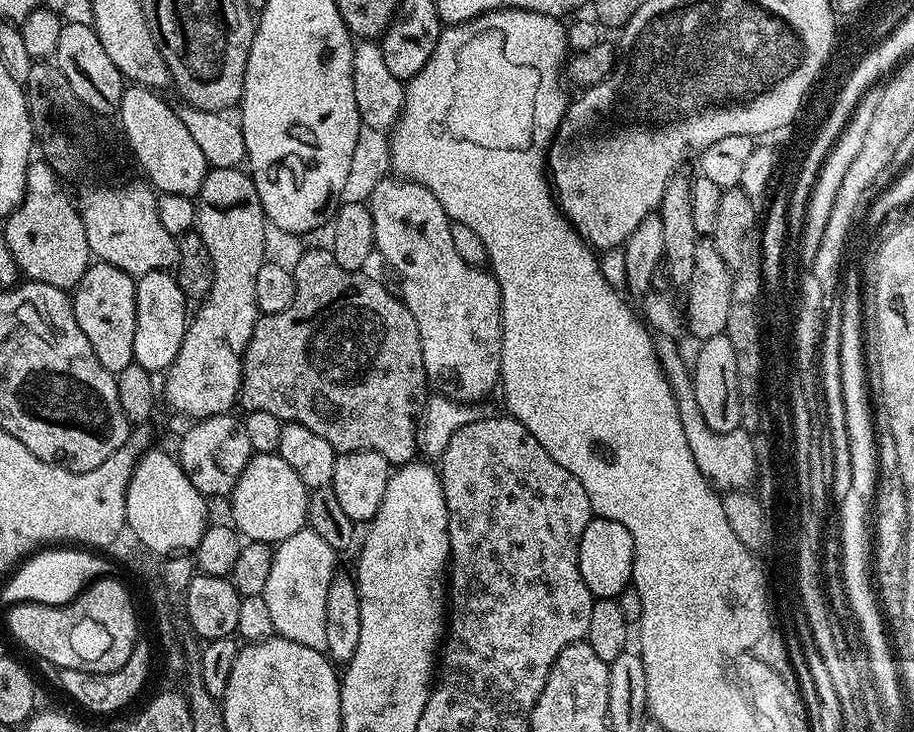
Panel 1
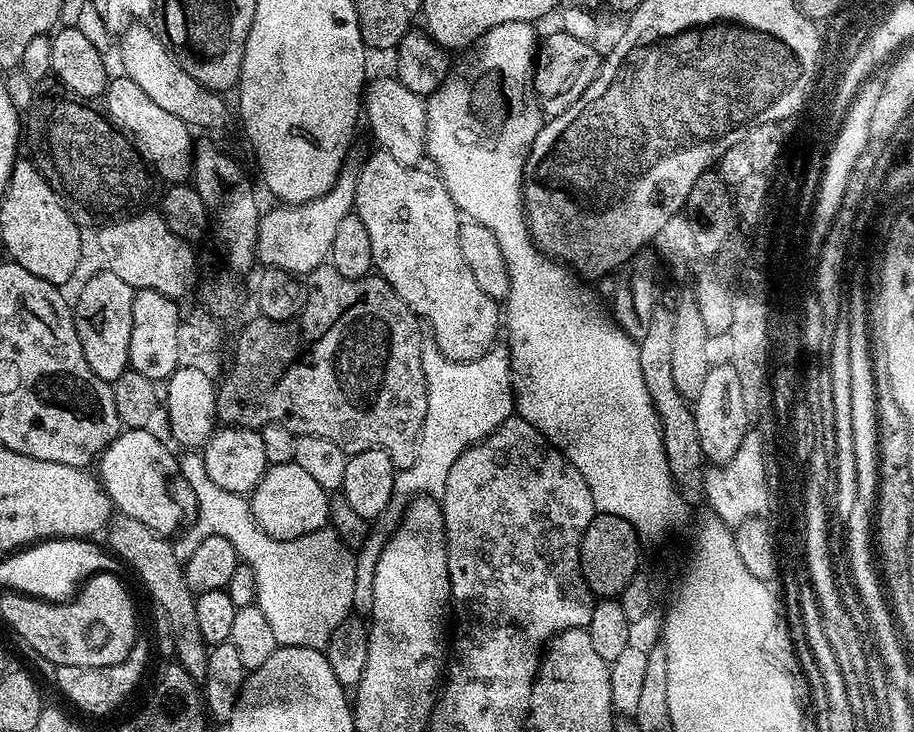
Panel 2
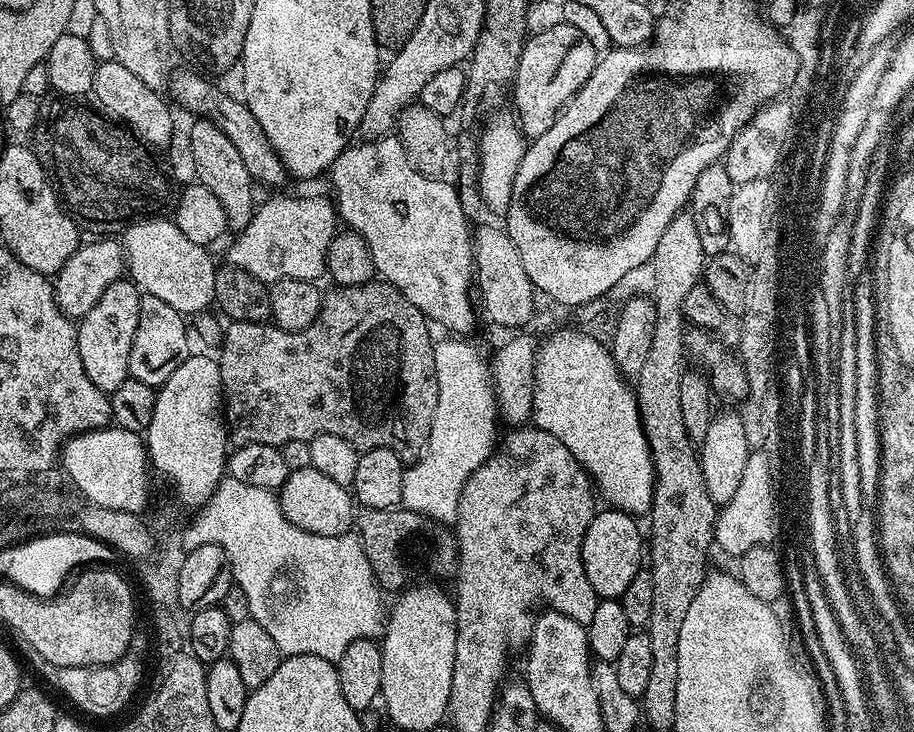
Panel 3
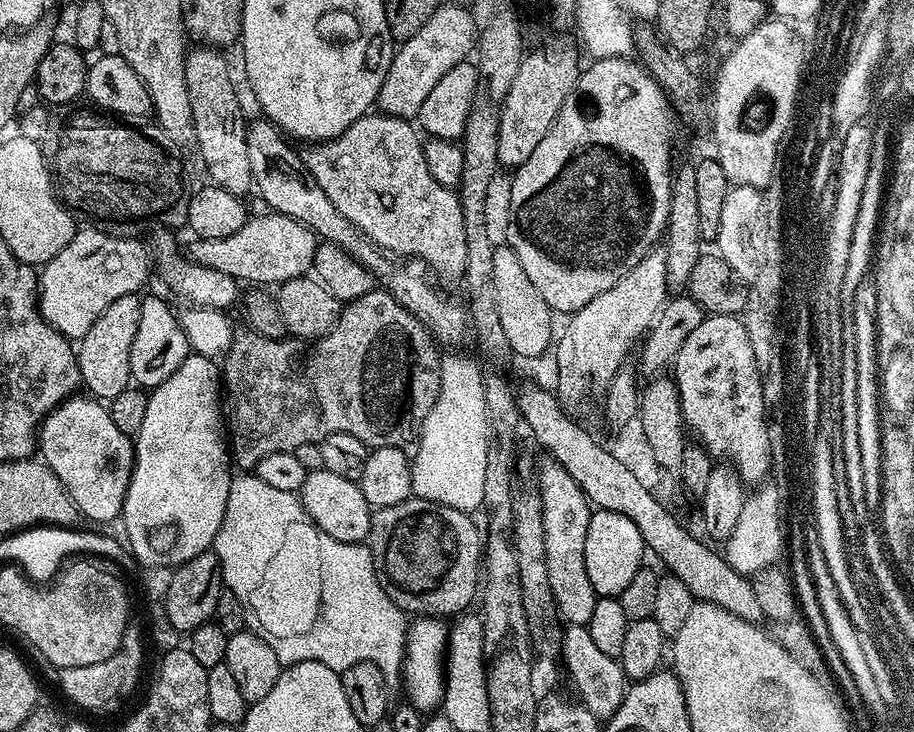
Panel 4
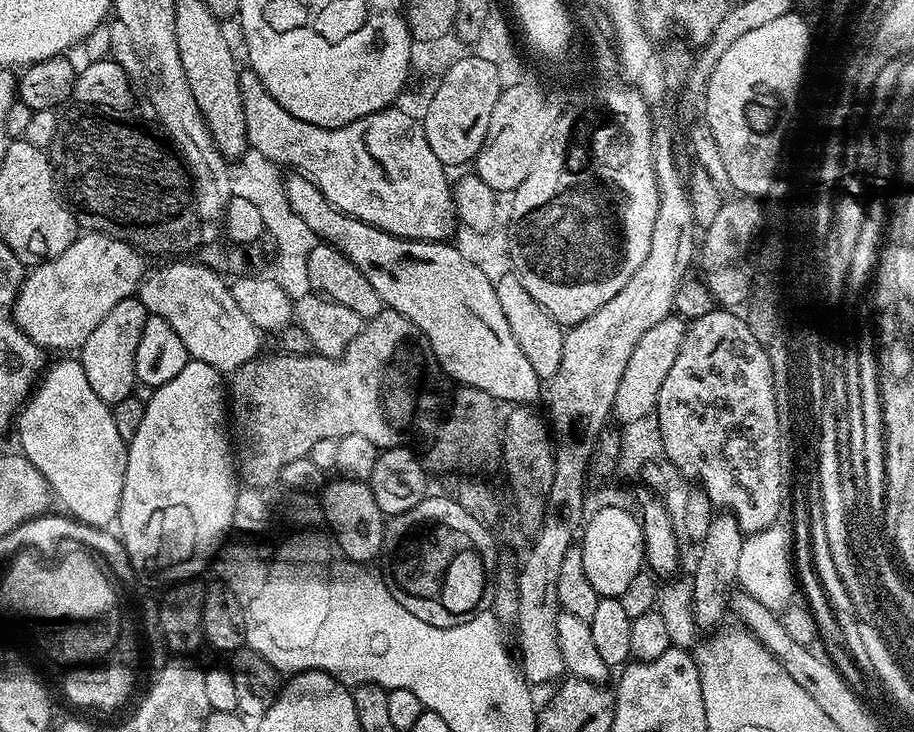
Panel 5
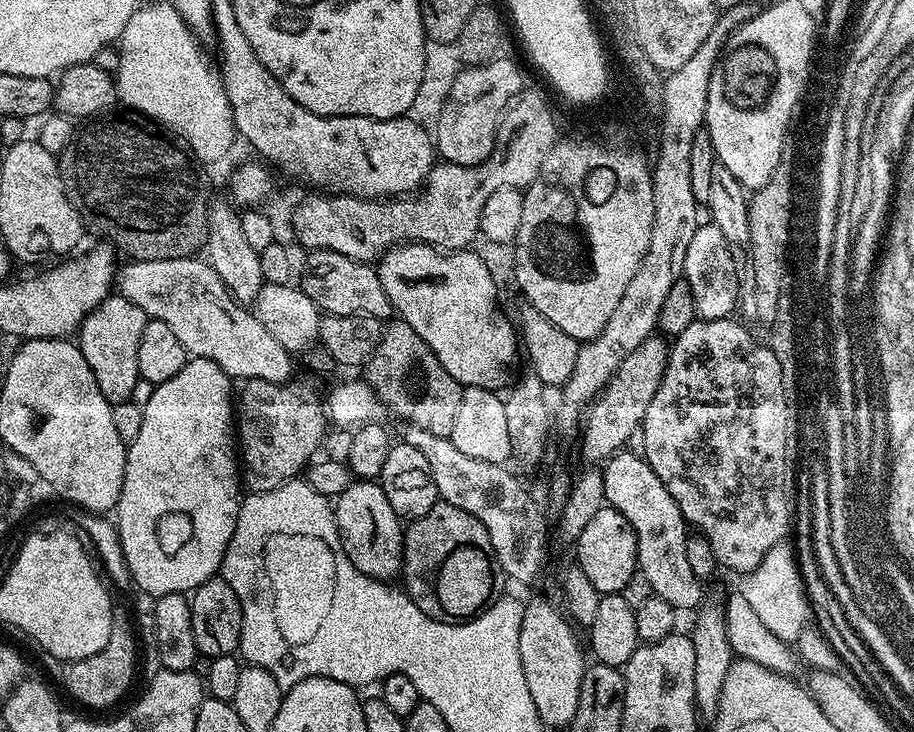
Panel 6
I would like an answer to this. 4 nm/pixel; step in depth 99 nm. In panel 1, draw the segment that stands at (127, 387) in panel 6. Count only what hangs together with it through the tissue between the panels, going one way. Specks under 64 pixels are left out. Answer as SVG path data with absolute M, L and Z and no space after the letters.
M103 262L89 263L86 274L76 283L72 296L74 318L82 326L82 334L94 346L98 362L113 374L133 364L134 322L136 321L136 280L130 274Z

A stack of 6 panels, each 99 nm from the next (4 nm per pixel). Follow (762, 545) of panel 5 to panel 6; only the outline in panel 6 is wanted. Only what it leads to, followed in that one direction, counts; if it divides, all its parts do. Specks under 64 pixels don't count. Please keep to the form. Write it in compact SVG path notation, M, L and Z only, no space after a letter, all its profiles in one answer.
M791 543L776 544L762 558L762 562L752 572L743 577L744 585L738 590L758 613L758 618L778 638L795 642L810 620L810 605L804 591L804 581L800 578L800 566L796 562L796 549Z

